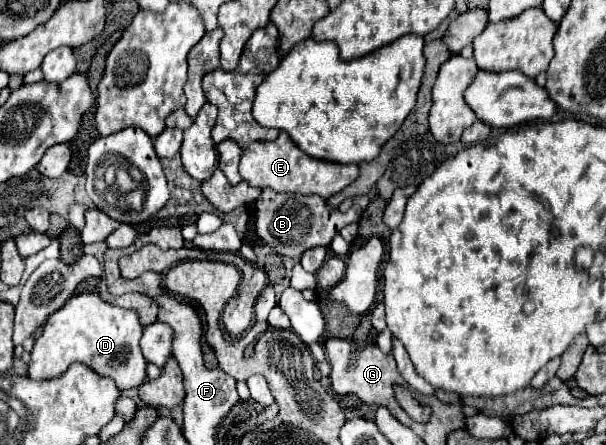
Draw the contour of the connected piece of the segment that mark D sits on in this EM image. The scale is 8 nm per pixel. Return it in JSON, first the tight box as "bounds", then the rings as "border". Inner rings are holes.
{"bounds":[26,293,146,391],"border":[[[98,293],[74,295],[60,311],[48,317],[42,333],[36,337],[26,377],[36,381],[56,379],[62,377],[66,369],[78,361],[94,367],[96,373],[110,377],[120,391],[138,387],[146,381],[146,361],[138,347],[140,335],[142,327],[134,311],[108,305]]]}

